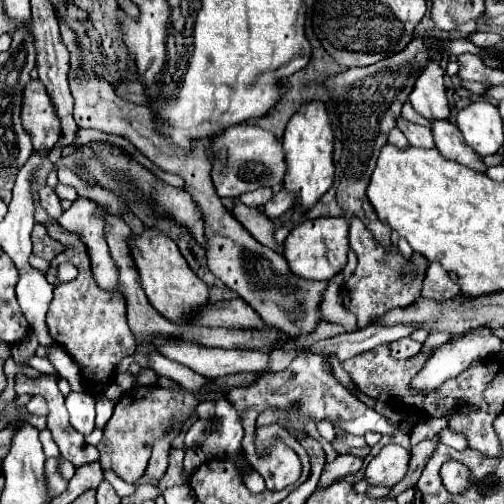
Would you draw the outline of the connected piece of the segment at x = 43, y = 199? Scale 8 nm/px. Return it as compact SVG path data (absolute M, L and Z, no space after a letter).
M49 186L37 188L37 200L39 200L39 204L47 210L47 214L49 214L51 218L59 218L59 216L63 214L61 204L59 204L59 198L57 198L57 194L55 194Z

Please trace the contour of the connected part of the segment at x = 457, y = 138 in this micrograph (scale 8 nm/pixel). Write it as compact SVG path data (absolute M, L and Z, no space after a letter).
M433 122L431 130L433 130L437 150L447 160L459 162L459 164L463 164L463 166L467 166L471 170L477 170L477 172L487 170L481 156L477 156L477 152L471 146L467 146L465 138L461 136L461 132L459 132L459 128L455 124L451 124L451 122Z

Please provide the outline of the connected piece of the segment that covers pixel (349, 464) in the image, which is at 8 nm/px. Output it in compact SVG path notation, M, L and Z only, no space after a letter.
M341 454L341 456L337 456L331 464L325 466L323 476L319 480L319 488L321 486L331 486L337 478L357 472L362 467L362 464L363 458L353 456L353 454Z

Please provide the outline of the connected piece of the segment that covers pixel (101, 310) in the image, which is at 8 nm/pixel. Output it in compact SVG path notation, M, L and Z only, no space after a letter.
M49 224L47 234L53 240L65 242L65 246L69 248L51 260L51 268L45 274L47 282L55 284L57 264L63 260L71 260L79 270L79 276L73 282L55 286L53 302L47 312L47 328L49 328L51 338L59 346L63 346L67 350L67 354L79 364L81 378L85 380L83 382L85 392L91 396L97 396L97 394L103 394L103 390L109 382L113 382L117 364L125 356L131 356L137 348L137 342L135 342L133 332L129 330L127 318L125 318L125 298L119 292L99 288L99 284L95 282L93 272L91 272L91 260L89 260L87 246L81 242L79 234L69 232L57 224Z

